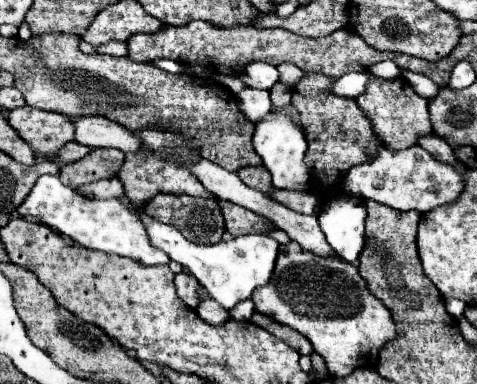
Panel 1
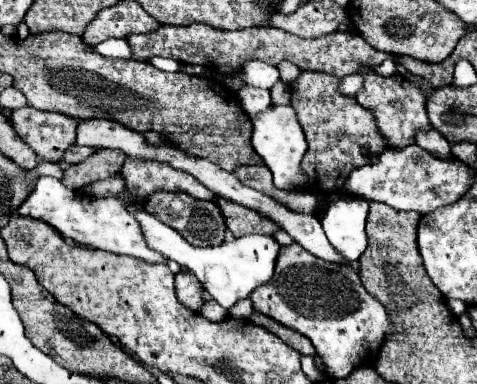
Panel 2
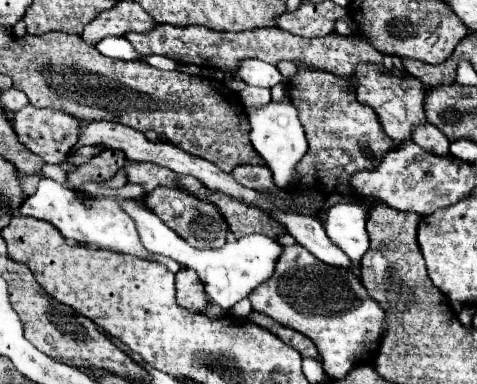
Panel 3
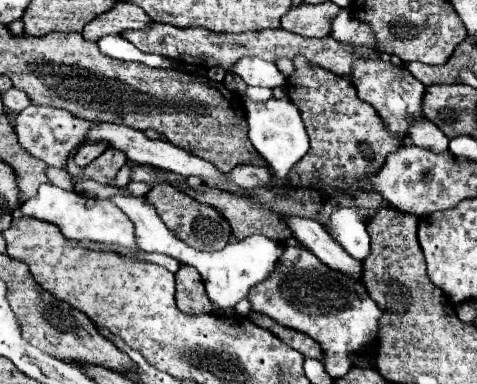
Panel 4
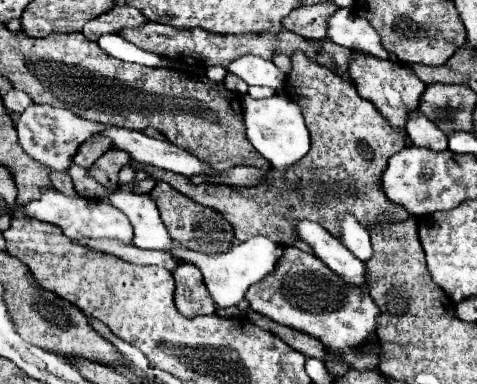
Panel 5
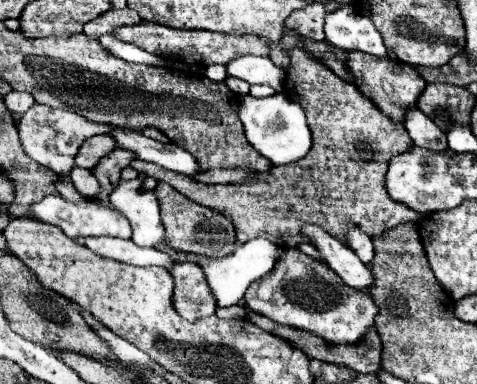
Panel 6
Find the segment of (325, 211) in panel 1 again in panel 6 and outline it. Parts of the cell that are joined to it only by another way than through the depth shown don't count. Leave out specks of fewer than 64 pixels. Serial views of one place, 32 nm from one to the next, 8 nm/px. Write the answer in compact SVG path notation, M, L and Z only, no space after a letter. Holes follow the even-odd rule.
M350 228L350 232L348 232L348 246L356 252L356 256L364 264L370 264L372 262L372 258L374 258L372 240L364 232L360 232L358 228Z

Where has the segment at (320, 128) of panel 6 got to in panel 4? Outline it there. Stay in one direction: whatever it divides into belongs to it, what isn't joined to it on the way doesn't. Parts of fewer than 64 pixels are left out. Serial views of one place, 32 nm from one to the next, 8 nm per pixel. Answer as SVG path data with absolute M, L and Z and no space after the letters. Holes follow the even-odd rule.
M296 56L292 62L294 72L286 80L284 92L302 112L302 120L310 136L310 150L294 166L288 176L290 180L280 184L272 174L274 188L248 190L258 192L258 200L254 200L206 184L202 184L200 188L188 188L184 176L172 172L162 174L168 184L184 190L184 194L188 196L192 196L192 192L206 192L204 202L216 208L230 222L236 240L244 240L252 234L262 234L270 240L284 242L292 236L288 224L284 222L284 218L290 216L310 218L320 222L322 226L328 226L332 212L342 206L356 208L364 222L368 222L380 208L392 208L378 192L372 192L372 188L368 188L368 176L376 174L382 168L386 156L396 152L404 142L396 140L396 136L392 136L388 128L384 128L384 122L370 104L360 102L360 98L356 96L356 88L348 78L340 78L326 68L312 66L308 60L304 60L304 56Z

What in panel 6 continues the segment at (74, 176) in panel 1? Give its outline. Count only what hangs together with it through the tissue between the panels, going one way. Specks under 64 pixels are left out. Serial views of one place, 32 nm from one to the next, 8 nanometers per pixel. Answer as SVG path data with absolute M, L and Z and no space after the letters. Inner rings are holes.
M116 148L110 156L106 156L104 160L100 160L100 164L92 170L94 176L98 178L100 182L100 188L102 188L102 196L104 196L104 204L110 206L108 202L108 194L116 188L116 184L120 182L120 172L130 166L130 162L134 160L136 156L132 156L132 152L128 150L122 150L122 148Z

